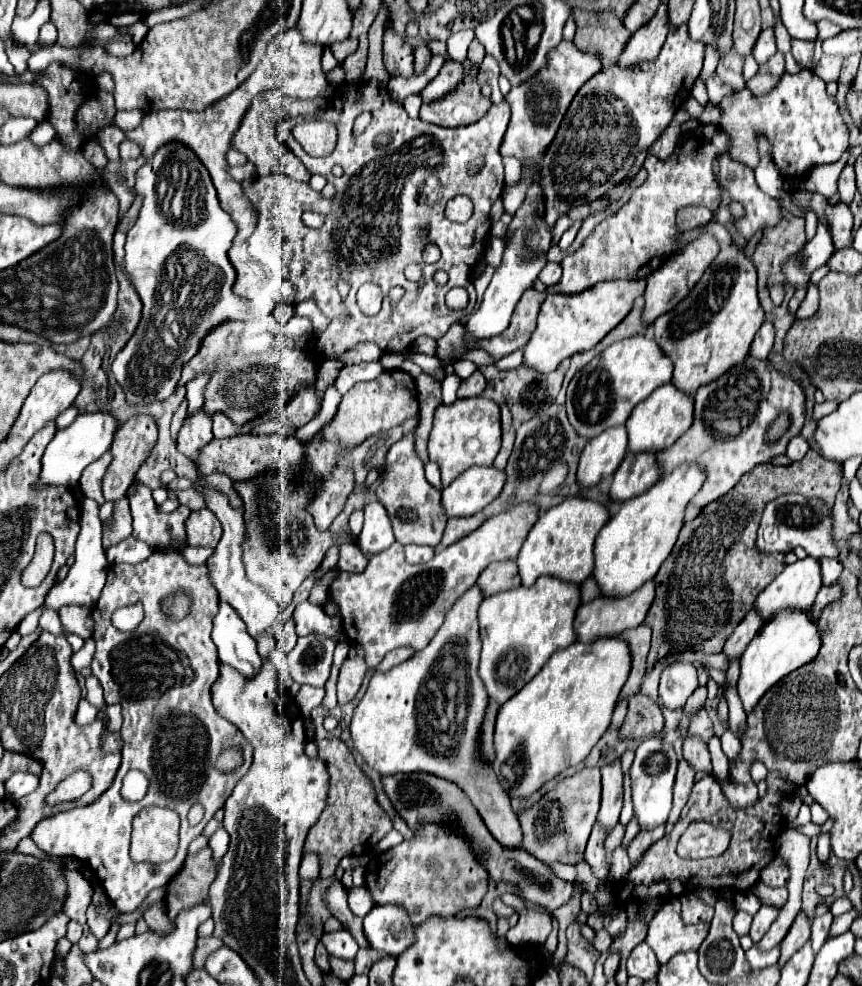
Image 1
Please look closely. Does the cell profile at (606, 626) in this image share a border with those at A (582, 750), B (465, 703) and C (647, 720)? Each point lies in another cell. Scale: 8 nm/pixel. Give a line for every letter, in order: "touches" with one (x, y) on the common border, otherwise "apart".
A: touches (596, 640)
B: apart
C: apart

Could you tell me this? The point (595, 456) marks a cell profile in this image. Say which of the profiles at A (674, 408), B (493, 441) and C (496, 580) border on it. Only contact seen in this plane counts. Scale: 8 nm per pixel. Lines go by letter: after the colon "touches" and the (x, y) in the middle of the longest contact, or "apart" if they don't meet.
A: touches (627, 437)
B: apart
C: apart

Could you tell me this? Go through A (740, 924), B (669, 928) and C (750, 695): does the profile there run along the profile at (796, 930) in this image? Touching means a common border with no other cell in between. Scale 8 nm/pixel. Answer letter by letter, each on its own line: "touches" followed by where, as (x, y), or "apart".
A: apart
B: apart
C: apart

